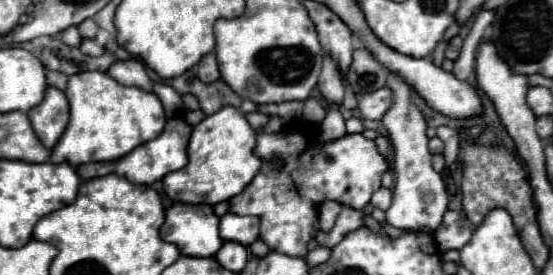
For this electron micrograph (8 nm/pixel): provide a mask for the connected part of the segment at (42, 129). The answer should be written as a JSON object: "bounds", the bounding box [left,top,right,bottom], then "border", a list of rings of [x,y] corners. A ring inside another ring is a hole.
{"bounds":[29,86,69,150],"border":[[[49,86],[45,100],[29,110],[29,120],[31,124],[35,122],[35,134],[47,146],[49,150],[55,146],[55,142],[61,138],[63,130],[67,128],[67,118],[69,118],[69,106],[67,98],[61,90]]]}

